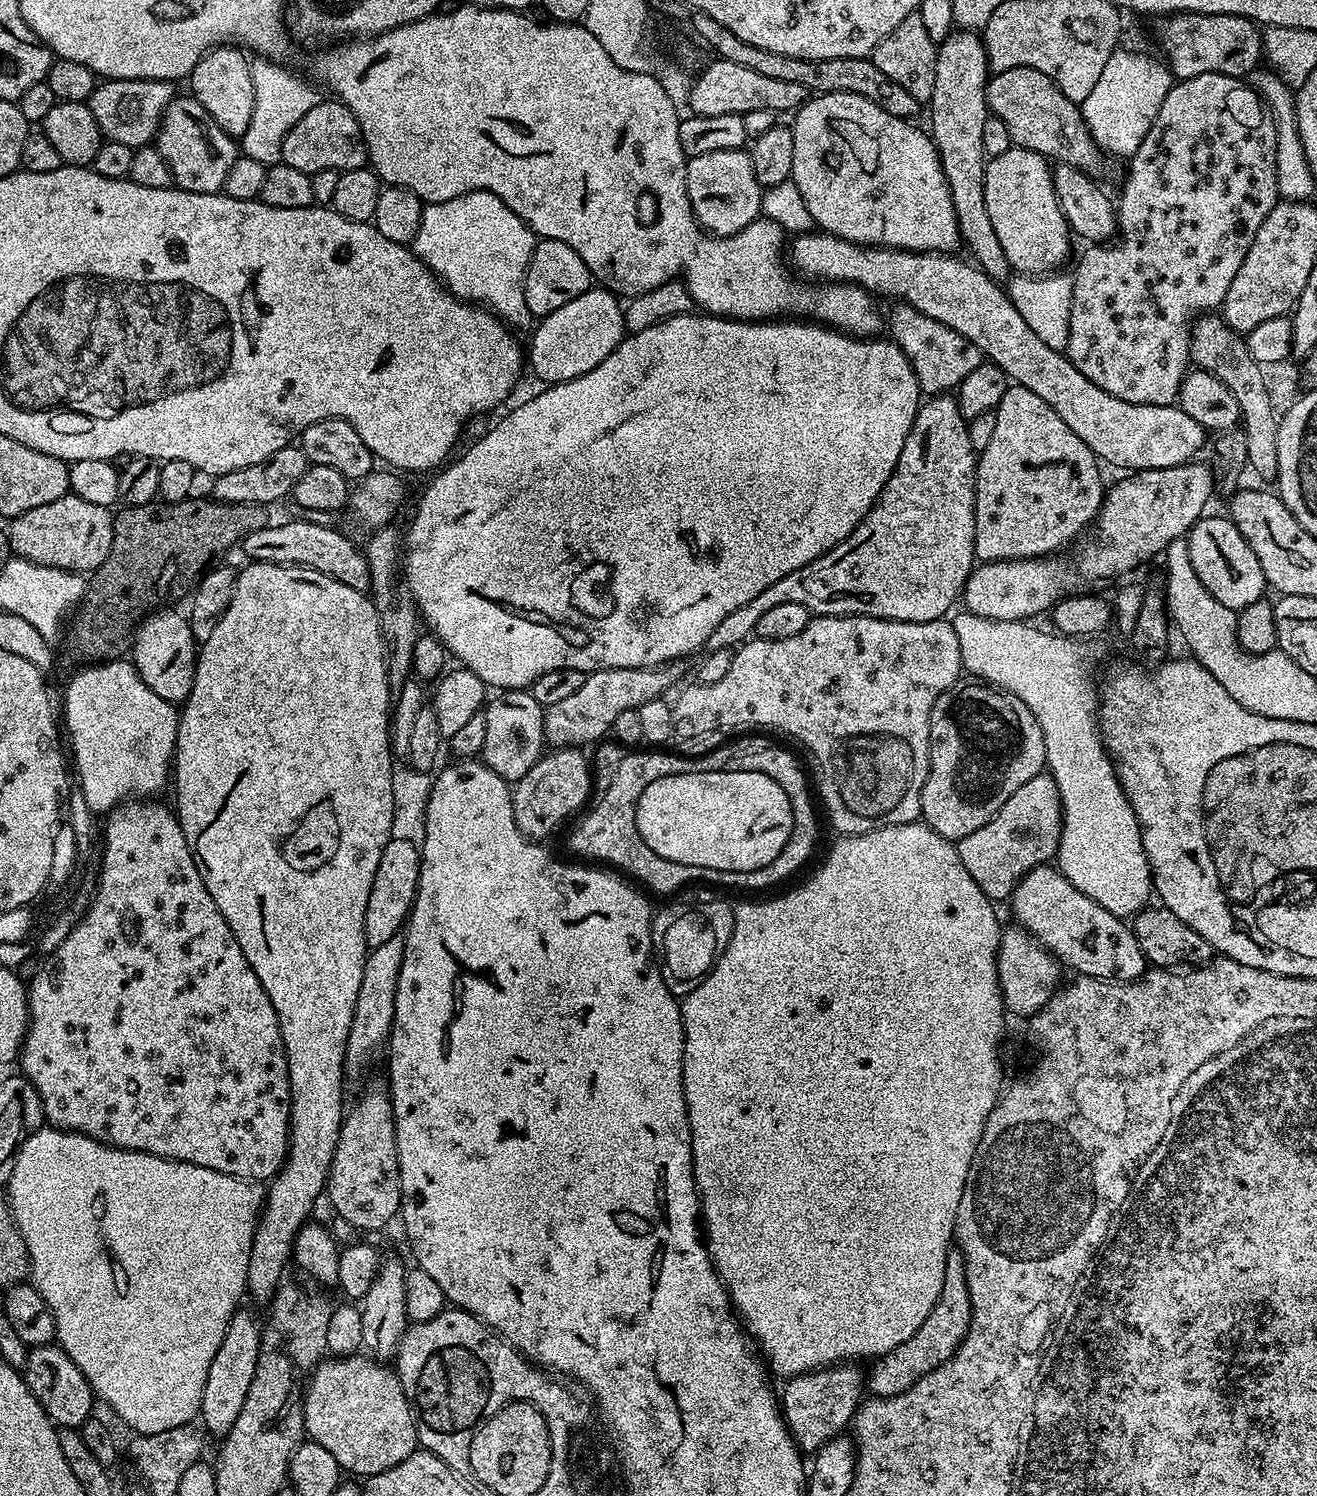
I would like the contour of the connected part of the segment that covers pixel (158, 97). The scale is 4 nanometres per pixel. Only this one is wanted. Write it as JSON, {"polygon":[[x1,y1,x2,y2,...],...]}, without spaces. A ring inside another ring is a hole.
{"polygon":[[110,80,97,83,96,88,87,100,90,114,94,114,94,122,98,122,98,130,104,140,122,142,122,146,130,146,133,150,149,145,160,127,161,118,171,100,175,99,175,85,169,80]]}

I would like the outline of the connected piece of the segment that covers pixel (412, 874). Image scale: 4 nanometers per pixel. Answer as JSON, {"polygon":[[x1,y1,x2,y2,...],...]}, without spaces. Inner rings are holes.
{"polygon":[[389,838,382,850,382,858,378,858,378,870,374,870,374,882,370,886,370,898,366,898,366,922,364,923,364,942,369,949,382,946,382,942,390,942,390,938,401,935,416,901,416,891,420,881,420,850,417,841,396,840]]}

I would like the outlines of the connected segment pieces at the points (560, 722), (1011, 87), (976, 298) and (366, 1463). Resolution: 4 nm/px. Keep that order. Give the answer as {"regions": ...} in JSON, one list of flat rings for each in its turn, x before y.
{"regions":[[[683,663,662,664,659,668,611,668,589,672,584,677,581,688,570,694,563,702,544,709,543,739,548,740,553,749,578,748,592,744,611,733,614,718,626,710,636,710,642,702,659,700,671,684,676,684,683,674]],[[1030,66,1002,70,989,79,987,92,989,113,1006,126,1015,147,1030,150,1056,164,1074,166,1090,177,1099,177,1106,156,1092,139,1080,105,1066,98,1060,87,1042,74,1042,70,1034,70]],[[823,230,805,232,793,240,796,241,790,244,791,263,796,263,805,272,805,277,821,276,819,279,824,282,857,284,873,294,881,292,884,296,893,296,893,301,911,304,922,315,957,331,981,352,987,363,1001,368,1012,384,1021,384,1026,390,1038,394,1038,398,1042,398,1042,402,1046,402,1046,406,1050,406,1050,410,1054,410,1054,414,1058,414,1058,418,1062,418,1062,422,1066,422,1066,426,1070,426,1070,430,1074,430,1074,434,1078,434,1078,438,1082,438,1082,442,1086,442,1086,446,1090,446,1093,454,1105,465,1108,463,1116,468,1128,468,1124,470,1133,473,1150,468,1176,467,1191,461,1197,455,1195,452,1204,444,1206,429,1194,422,1194,418,1190,418,1190,414,1183,412,1176,404,1135,404,1114,398,1114,394,1106,394,1102,386,1094,386,1094,382,1090,382,1090,378,1086,378,1086,374,1082,374,1061,349,1046,346,1046,342,1042,342,1042,338,1038,338,1038,334,1026,326,1022,314,1014,310,1014,302,1010,302,1007,291,975,263,966,264,962,260,955,260,955,255,942,252,903,252,897,248,855,244]],[[367,1354,346,1355,339,1358,321,1359,307,1377,304,1397,304,1430,307,1439,318,1442,318,1446,334,1454,334,1462,340,1464,345,1473,367,1478,390,1470,417,1451,416,1416,400,1385,400,1377,387,1363]]]}

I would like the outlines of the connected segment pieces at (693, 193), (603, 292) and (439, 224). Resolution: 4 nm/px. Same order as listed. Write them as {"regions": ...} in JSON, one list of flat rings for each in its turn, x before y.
{"regions":[[[744,148,714,150,714,154,691,157,686,170,686,190,696,221,714,236,733,236,760,216,762,189,754,178,751,151]],[[593,286,586,294,578,294,574,302,558,306,554,314,543,317,536,329,533,327,532,341,526,344,526,364,541,381,541,385,561,384,578,378,605,360,626,335,624,311,616,293,603,286]],[[471,192,450,202,425,204,422,226,410,245,432,275,465,302,475,302,513,329,529,327,524,279,537,235,502,198,489,192]]]}

